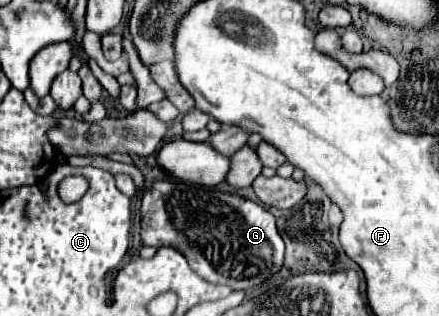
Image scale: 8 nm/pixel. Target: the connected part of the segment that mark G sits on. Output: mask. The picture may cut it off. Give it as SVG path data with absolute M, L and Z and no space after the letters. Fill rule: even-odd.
M154 180L142 198L140 210L142 242L146 246L170 246L180 250L190 268L212 284L248 290L262 284L282 266L284 240L278 234L274 214L238 194L216 192L180 180Z

